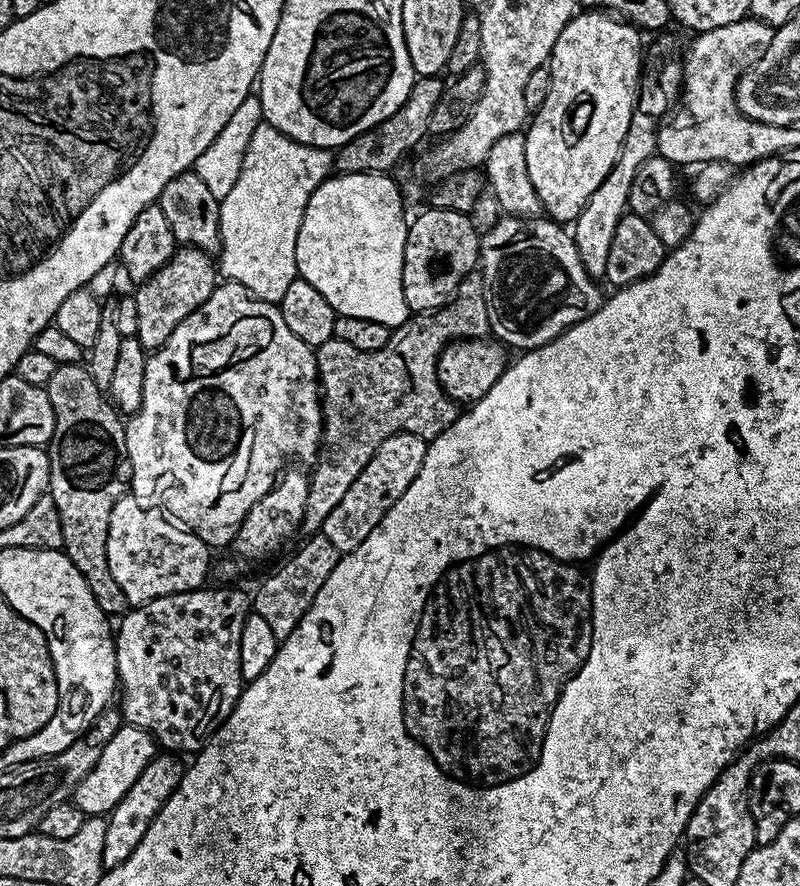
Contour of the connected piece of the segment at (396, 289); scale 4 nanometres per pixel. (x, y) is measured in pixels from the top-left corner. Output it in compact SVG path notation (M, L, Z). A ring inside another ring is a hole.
M337 166L326 174L322 174L322 178L318 178L318 182L314 182L314 190L310 190L310 198L306 198L306 206L302 206L302 214L298 218L298 230L294 234L294 242L292 243L292 257L296 263L297 277L310 282L310 286L314 286L314 290L318 290L318 294L322 294L322 298L326 298L326 302L330 302L332 311L337 316L362 318L366 322L378 322L389 330L397 328L399 324L404 324L412 316L414 305L406 294L406 246L410 242L413 217L408 216L406 205L408 204L404 193L401 192L396 184L396 179L388 170Z

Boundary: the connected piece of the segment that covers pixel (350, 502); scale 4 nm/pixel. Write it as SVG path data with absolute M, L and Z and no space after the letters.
M393 430L388 437L382 438L374 454L370 454L366 466L362 466L354 482L346 486L342 498L322 513L323 536L330 538L341 552L358 546L358 542L362 542L362 538L366 538L366 534L370 534L371 528L378 523L378 518L390 510L394 498L406 490L410 478L418 474L418 466L422 466L422 458L426 458L428 441L429 437L418 434L418 430Z

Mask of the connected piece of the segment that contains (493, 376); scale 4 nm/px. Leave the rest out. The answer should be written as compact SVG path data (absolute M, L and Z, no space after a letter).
M497 332L456 333L445 339L436 352L436 385L451 405L478 404L492 393L500 379L519 362L521 355L521 345Z

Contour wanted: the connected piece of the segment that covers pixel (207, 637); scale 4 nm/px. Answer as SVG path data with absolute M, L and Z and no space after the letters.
M209 586L202 592L183 592L177 596L163 596L162 598L150 598L137 604L129 604L124 611L119 613L120 625L114 628L114 702L117 711L125 725L135 728L157 749L166 752L179 752L181 754L195 754L200 751L201 746L218 730L218 726L230 714L234 702L238 698L240 689L246 681L240 674L240 655L238 654L238 634L242 634L242 622L244 616L250 610L250 600L246 595L235 592L232 588L215 588Z

